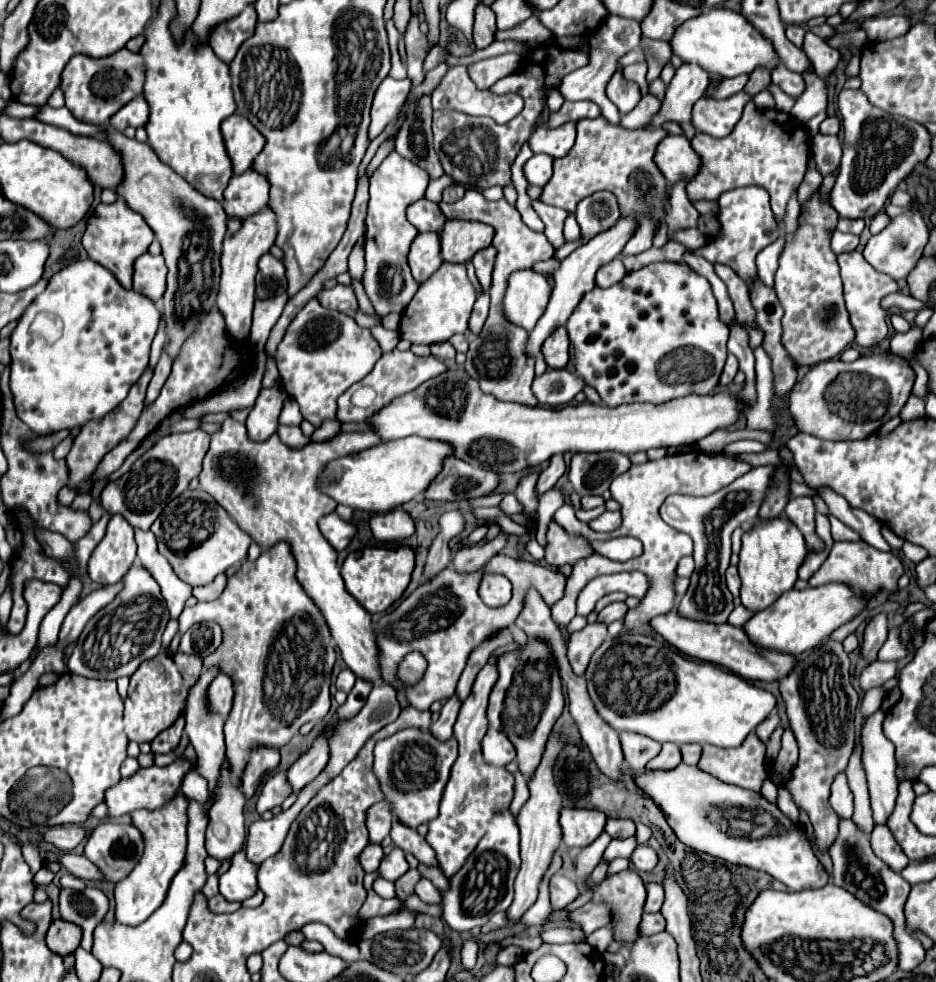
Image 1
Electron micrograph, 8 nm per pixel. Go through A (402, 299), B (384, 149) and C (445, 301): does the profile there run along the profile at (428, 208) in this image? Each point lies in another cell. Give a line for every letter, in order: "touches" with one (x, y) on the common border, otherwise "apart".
A: touches (406, 217)
B: apart
C: apart

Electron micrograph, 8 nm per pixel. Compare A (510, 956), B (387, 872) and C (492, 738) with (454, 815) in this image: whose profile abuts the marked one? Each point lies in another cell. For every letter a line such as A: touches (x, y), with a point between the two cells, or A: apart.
A: apart
B: apart
C: touches (483, 756)

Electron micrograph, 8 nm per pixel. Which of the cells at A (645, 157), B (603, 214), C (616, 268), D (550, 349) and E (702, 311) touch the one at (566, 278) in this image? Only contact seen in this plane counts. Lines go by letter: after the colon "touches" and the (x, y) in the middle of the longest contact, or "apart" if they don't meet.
A: touches (631, 233)
B: touches (592, 238)
C: touches (602, 267)
D: touches (549, 336)
E: touches (578, 304)

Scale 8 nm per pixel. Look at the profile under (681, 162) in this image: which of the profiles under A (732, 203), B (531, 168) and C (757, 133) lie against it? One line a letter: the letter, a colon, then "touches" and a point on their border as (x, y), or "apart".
A: apart
B: apart
C: touches (700, 159)

